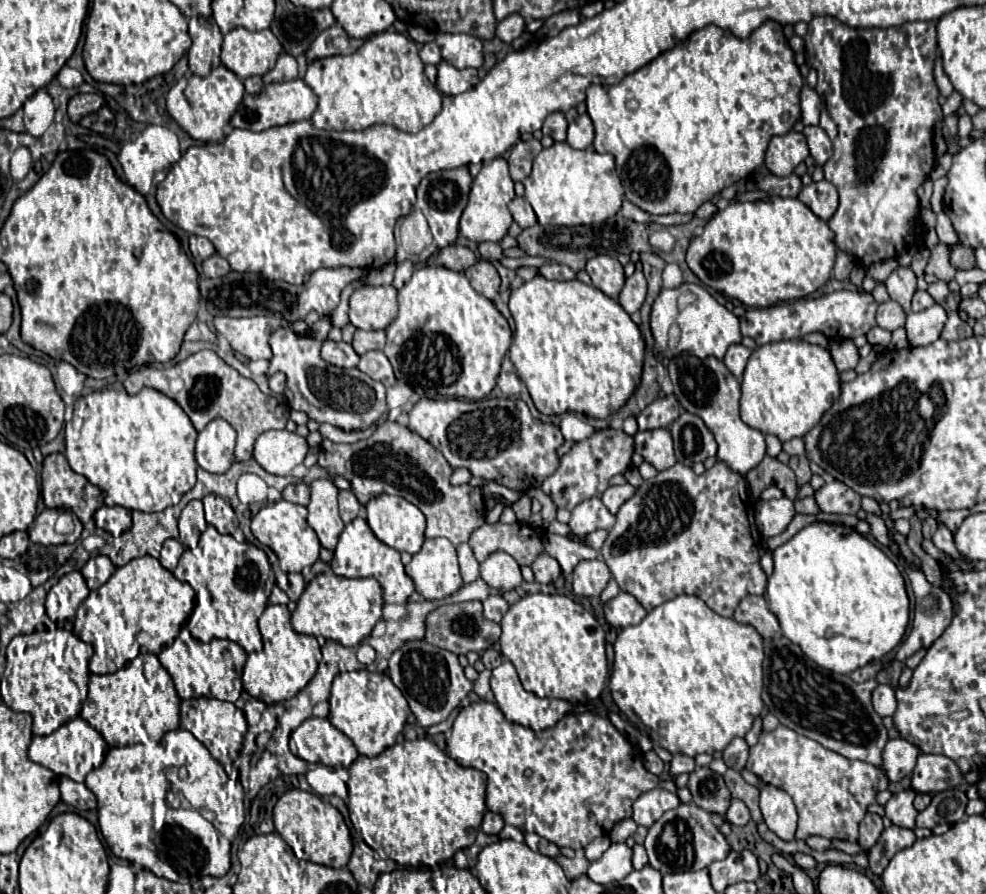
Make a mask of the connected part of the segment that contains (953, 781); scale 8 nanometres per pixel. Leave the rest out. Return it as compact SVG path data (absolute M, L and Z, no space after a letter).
M918 755L918 763L912 771L910 789L916 793L938 793L962 783L962 773L956 763L946 755Z

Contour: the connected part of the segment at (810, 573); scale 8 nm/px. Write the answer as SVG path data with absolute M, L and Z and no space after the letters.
M812 523L774 549L772 559L774 573L770 575L766 589L768 607L776 615L784 637L800 645L816 665L830 669L832 673L850 675L866 663L880 661L900 645L910 621L904 577L896 563L864 535L844 525Z

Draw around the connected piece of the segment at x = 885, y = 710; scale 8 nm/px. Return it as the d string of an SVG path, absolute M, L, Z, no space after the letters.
M878 685L872 691L872 705L874 705L874 711L880 717L894 715L894 711L896 711L896 695L894 695L894 689L890 685Z

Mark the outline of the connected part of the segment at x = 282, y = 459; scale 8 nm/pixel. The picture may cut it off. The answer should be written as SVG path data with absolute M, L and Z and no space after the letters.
M264 431L254 445L254 459L272 475L288 475L308 453L304 437L282 431Z

